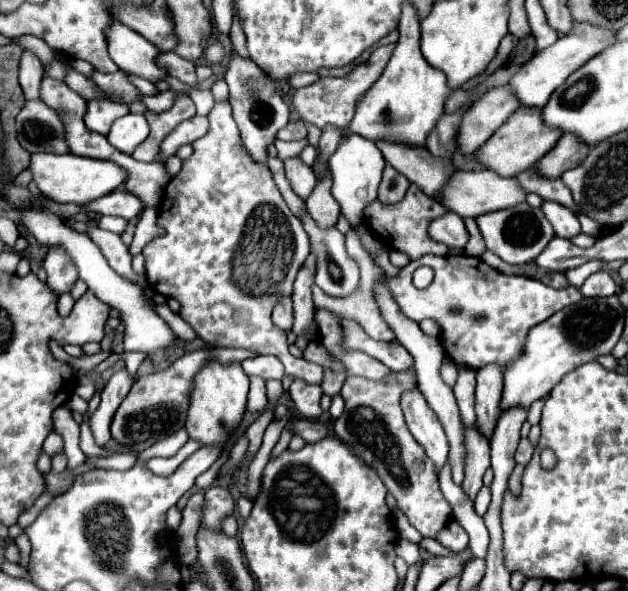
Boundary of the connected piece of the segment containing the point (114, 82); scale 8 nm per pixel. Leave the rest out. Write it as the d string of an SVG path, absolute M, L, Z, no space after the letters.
M93 70L91 78L93 78L93 82L99 88L103 88L105 92L111 92L111 94L121 96L127 104L133 104L133 102L137 102L141 98L141 92L127 80L127 76L121 70L117 70L113 74L105 74L105 72Z

